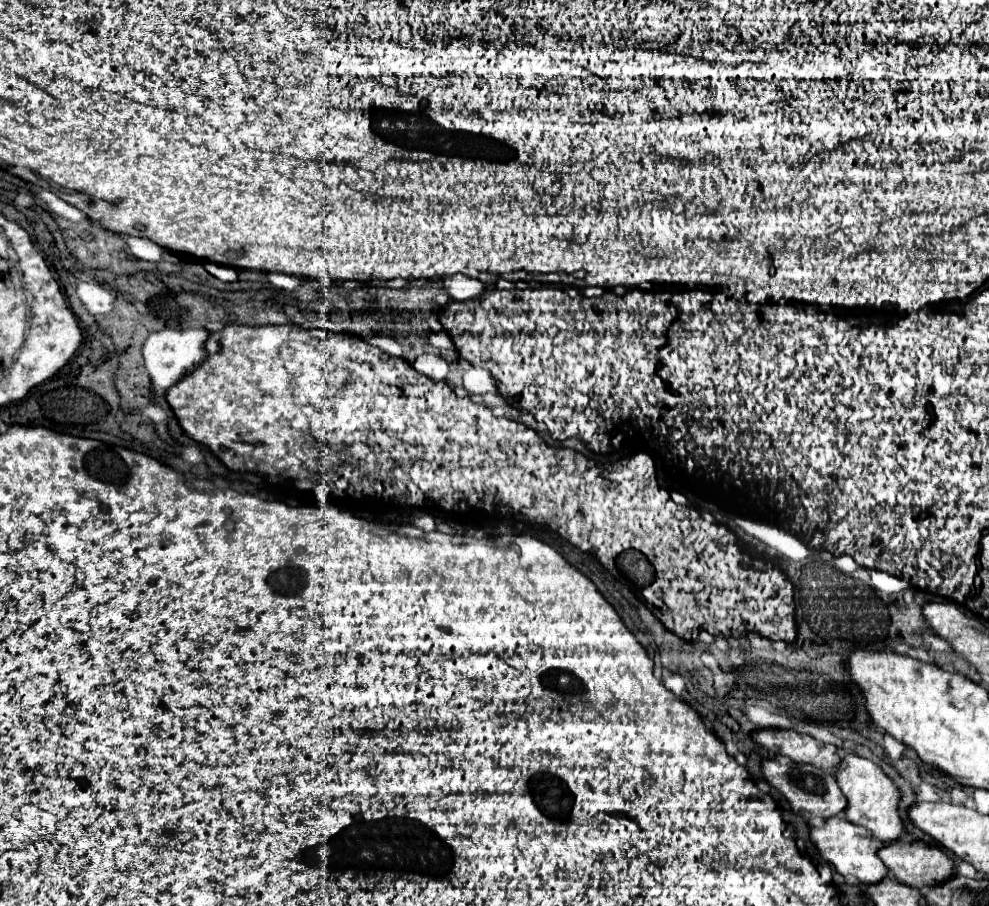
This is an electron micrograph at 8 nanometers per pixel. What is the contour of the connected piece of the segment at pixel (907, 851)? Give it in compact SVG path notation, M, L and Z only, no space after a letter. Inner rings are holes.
M894 840L878 850L888 872L910 888L926 888L954 872L954 862L936 846L914 840Z

